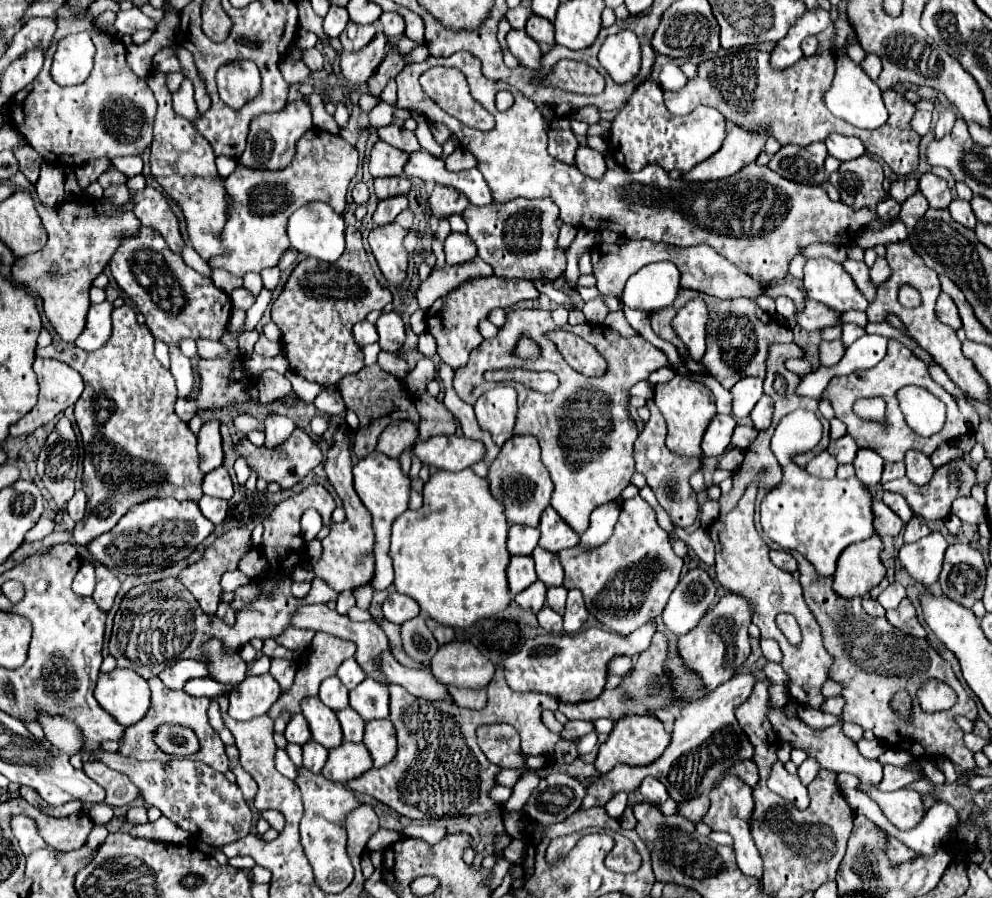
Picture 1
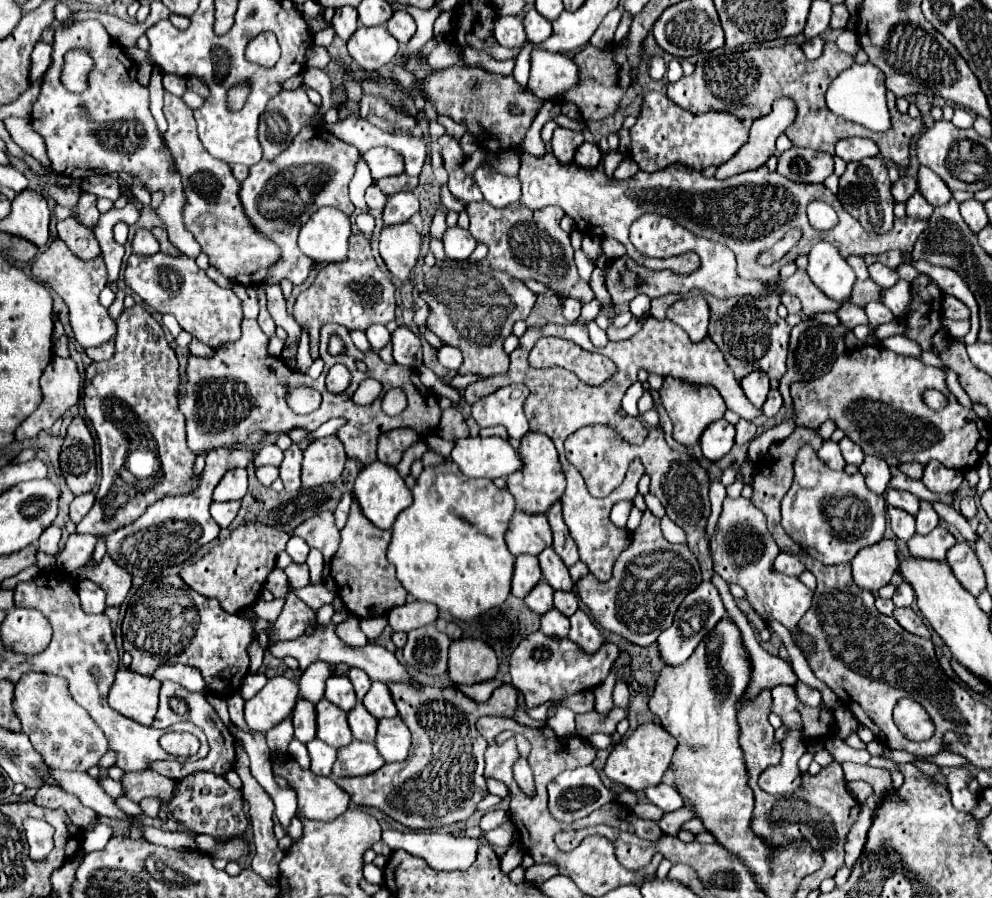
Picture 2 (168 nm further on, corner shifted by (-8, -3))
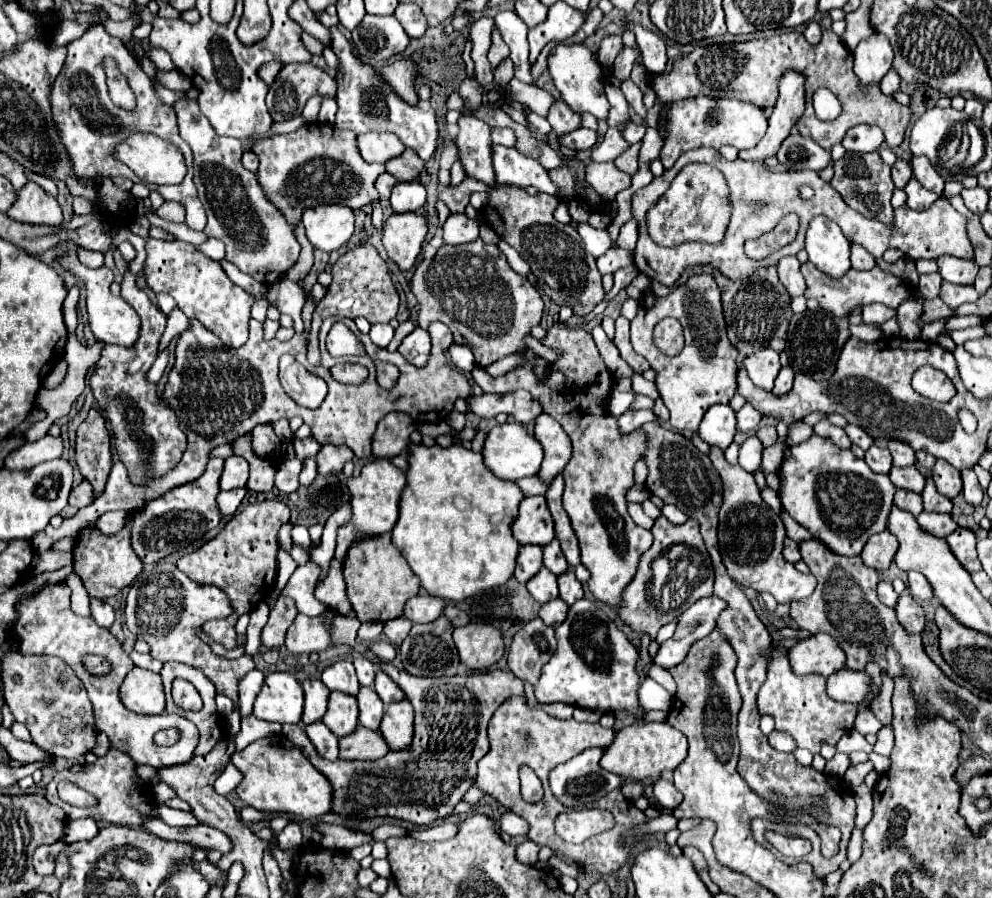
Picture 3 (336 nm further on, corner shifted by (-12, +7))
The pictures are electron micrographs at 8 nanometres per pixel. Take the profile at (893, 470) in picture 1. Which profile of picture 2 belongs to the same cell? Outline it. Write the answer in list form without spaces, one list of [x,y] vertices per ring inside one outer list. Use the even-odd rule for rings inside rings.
[[[908,462],[908,464],[900,464],[898,466],[906,476],[912,476],[912,478],[922,478],[922,472],[924,472],[924,466],[918,464],[918,462]]]

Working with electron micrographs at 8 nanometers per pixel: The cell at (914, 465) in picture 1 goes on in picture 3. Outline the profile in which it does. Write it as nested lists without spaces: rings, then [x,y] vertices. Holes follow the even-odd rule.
[[[942,458],[936,460],[936,464],[932,468],[932,480],[934,480],[938,492],[944,494],[946,498],[954,498],[962,492],[960,472],[954,466],[948,466],[948,462],[944,462]]]

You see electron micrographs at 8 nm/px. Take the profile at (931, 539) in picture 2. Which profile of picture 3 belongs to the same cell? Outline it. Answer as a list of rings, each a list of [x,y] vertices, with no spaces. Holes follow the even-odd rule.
[[[922,512],[916,520],[918,520],[922,530],[926,530],[928,534],[932,534],[936,538],[946,538],[948,534],[952,534],[958,528],[958,524],[952,520],[950,514],[926,514],[926,512]]]

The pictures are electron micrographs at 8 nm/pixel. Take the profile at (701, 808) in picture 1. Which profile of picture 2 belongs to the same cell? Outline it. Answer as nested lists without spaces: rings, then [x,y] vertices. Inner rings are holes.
[[[680,808],[676,812],[668,812],[664,814],[660,820],[658,820],[658,826],[664,834],[672,834],[676,836],[680,832],[680,826],[686,822],[686,820],[692,820],[694,816],[688,812],[688,808]]]

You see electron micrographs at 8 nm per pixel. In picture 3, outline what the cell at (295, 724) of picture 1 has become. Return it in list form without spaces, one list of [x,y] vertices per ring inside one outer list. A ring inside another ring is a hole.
[[[304,678],[302,680],[302,688],[304,688],[304,712],[302,712],[302,724],[314,724],[318,720],[322,720],[324,712],[326,712],[326,704],[328,704],[328,694],[330,690],[322,684],[320,678]]]

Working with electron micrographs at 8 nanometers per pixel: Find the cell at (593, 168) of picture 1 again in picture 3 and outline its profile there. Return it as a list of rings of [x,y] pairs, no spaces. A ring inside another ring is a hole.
[[[578,128],[570,134],[560,136],[560,144],[570,150],[590,150],[596,144],[596,132],[588,128]]]

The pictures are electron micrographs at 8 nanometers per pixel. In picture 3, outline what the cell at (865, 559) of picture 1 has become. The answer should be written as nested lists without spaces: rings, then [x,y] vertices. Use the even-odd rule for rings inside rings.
[[[884,530],[884,532],[868,538],[868,542],[866,542],[866,546],[864,546],[860,556],[862,556],[862,562],[868,568],[884,572],[892,564],[896,550],[898,550],[896,536],[892,536],[888,530]]]

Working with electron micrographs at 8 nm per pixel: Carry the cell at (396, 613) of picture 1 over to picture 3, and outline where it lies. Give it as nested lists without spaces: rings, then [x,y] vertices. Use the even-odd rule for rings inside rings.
[[[418,594],[416,598],[410,598],[406,602],[404,618],[408,618],[410,622],[432,622],[442,614],[444,606],[446,606],[446,602],[436,596]]]

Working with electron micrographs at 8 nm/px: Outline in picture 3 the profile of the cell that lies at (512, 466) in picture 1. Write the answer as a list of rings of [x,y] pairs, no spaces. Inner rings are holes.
[[[540,414],[536,418],[534,436],[544,448],[544,462],[536,476],[542,482],[550,484],[552,478],[556,478],[556,474],[560,474],[570,460],[570,454],[572,454],[570,438],[564,432],[564,428],[548,414]]]

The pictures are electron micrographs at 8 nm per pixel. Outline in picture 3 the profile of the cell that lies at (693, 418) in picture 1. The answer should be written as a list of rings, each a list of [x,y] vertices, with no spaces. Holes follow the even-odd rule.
[[[708,274],[690,276],[686,284],[676,286],[676,290],[666,298],[648,296],[642,300],[638,316],[630,322],[630,342],[636,354],[644,356],[658,372],[656,386],[666,408],[670,410],[670,426],[678,432],[698,432],[698,424],[702,422],[706,410],[714,404],[726,404],[736,392],[736,368],[740,360],[736,348],[726,336],[720,290],[714,278]],[[662,316],[674,316],[684,328],[686,346],[676,358],[656,350],[652,342],[652,328],[662,320]]]

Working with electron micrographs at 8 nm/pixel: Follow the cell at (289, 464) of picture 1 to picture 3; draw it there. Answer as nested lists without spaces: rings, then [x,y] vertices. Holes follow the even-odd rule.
[[[334,444],[322,446],[316,454],[318,474],[320,476],[334,476],[352,458],[354,458],[354,454],[352,454],[352,450],[348,450],[348,446],[334,446]]]

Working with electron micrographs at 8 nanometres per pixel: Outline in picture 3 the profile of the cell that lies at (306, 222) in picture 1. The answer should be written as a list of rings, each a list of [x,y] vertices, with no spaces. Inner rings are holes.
[[[322,204],[302,214],[302,224],[310,244],[324,252],[340,250],[354,232],[354,212],[340,204]]]

